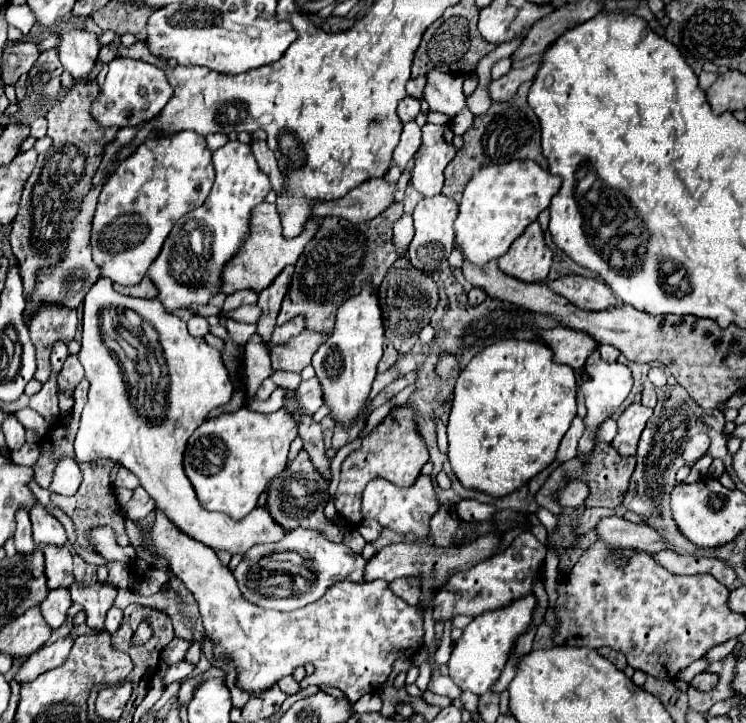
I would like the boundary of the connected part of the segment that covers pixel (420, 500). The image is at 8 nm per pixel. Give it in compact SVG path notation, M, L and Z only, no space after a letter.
M419 476L417 482L409 488L397 488L395 484L387 484L387 480L375 480L363 492L363 516L365 516L365 520L373 518L383 528L391 528L391 530L403 532L403 534L413 532L417 536L427 536L429 520L437 512L437 508L439 508L439 502L437 502L433 482L429 476Z

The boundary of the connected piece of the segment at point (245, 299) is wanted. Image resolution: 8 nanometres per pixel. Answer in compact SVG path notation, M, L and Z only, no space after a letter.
M239 290L235 294L229 294L225 304L223 304L223 310L229 312L229 310L239 308L243 304L257 304L257 292L253 292L253 290Z

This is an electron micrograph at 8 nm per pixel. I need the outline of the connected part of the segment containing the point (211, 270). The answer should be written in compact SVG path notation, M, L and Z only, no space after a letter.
M239 140L227 142L213 152L213 164L217 176L205 204L185 214L173 226L161 254L147 272L153 284L157 284L159 300L165 304L167 312L175 312L189 304L207 304L219 294L221 268L249 234L249 212L271 192L269 176L259 170L249 144L241 144Z

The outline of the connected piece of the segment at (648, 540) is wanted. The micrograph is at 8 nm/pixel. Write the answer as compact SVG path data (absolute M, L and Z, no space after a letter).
M617 516L603 518L595 528L599 538L603 538L611 546L629 546L645 552L661 552L667 550L667 542L659 532L647 524L633 524Z

